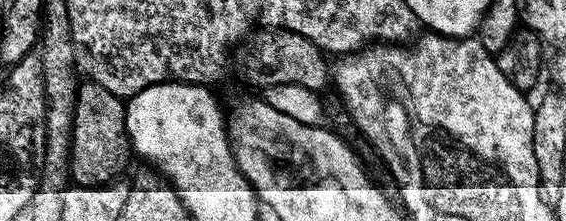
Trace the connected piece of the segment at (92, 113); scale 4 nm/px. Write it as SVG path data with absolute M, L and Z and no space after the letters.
M93 80L83 82L78 89L70 147L71 182L80 186L111 184L132 159L128 133L125 131L123 98L114 96Z

